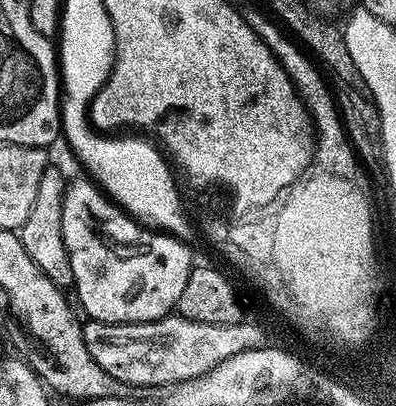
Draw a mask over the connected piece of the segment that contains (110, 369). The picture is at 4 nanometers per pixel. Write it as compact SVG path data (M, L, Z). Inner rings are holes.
M176 312L154 322L111 324L89 320L83 329L87 352L93 357L93 362L99 364L103 372L129 386L158 386L191 380L209 374L211 368L223 364L223 360L244 350L255 350L266 341L264 332L248 320L230 326L203 324L182 318Z

